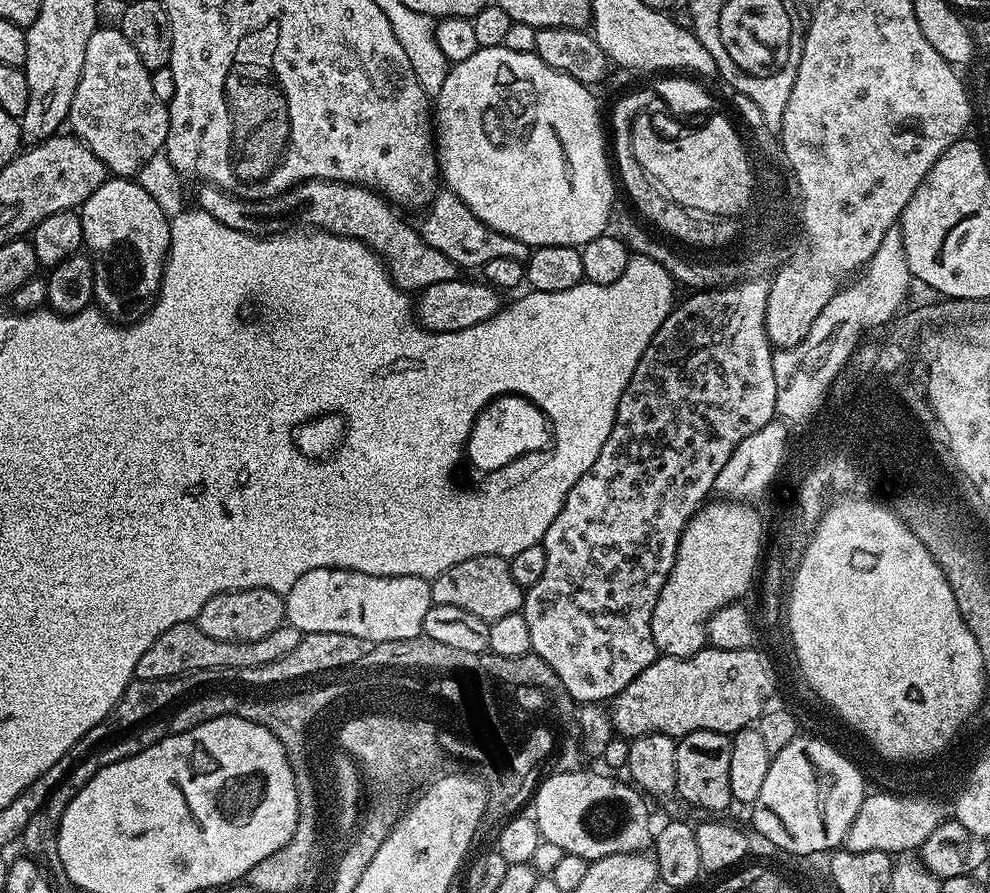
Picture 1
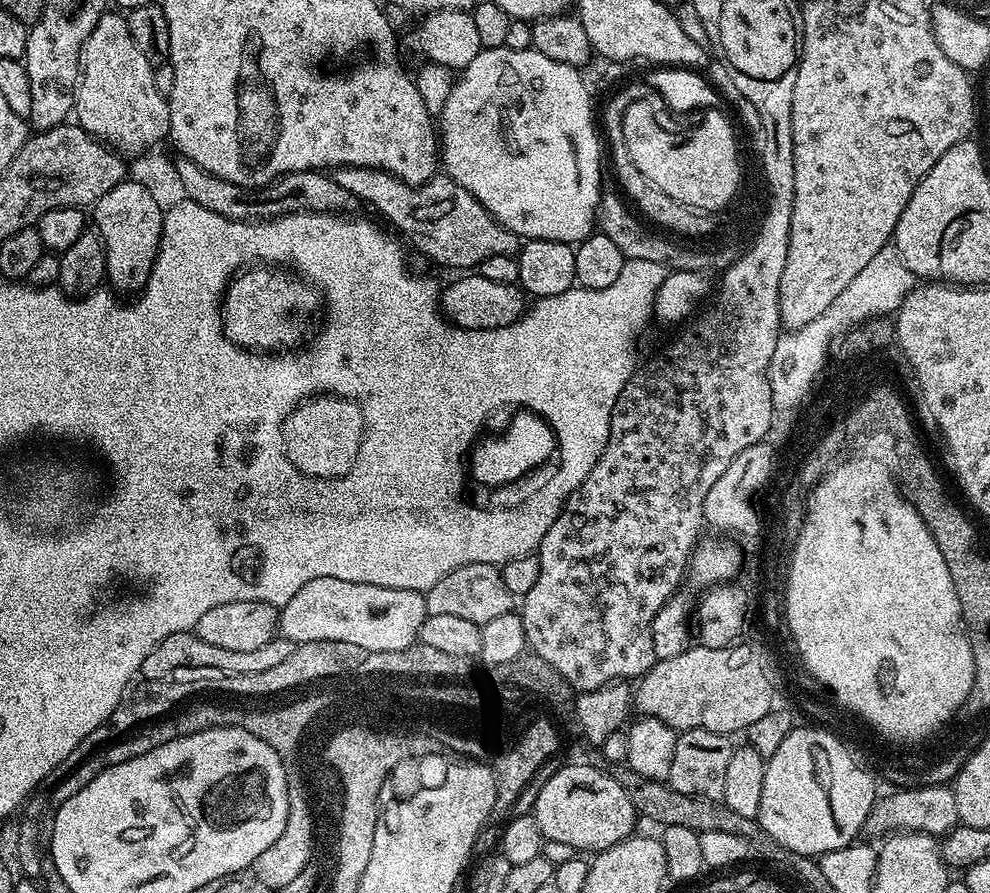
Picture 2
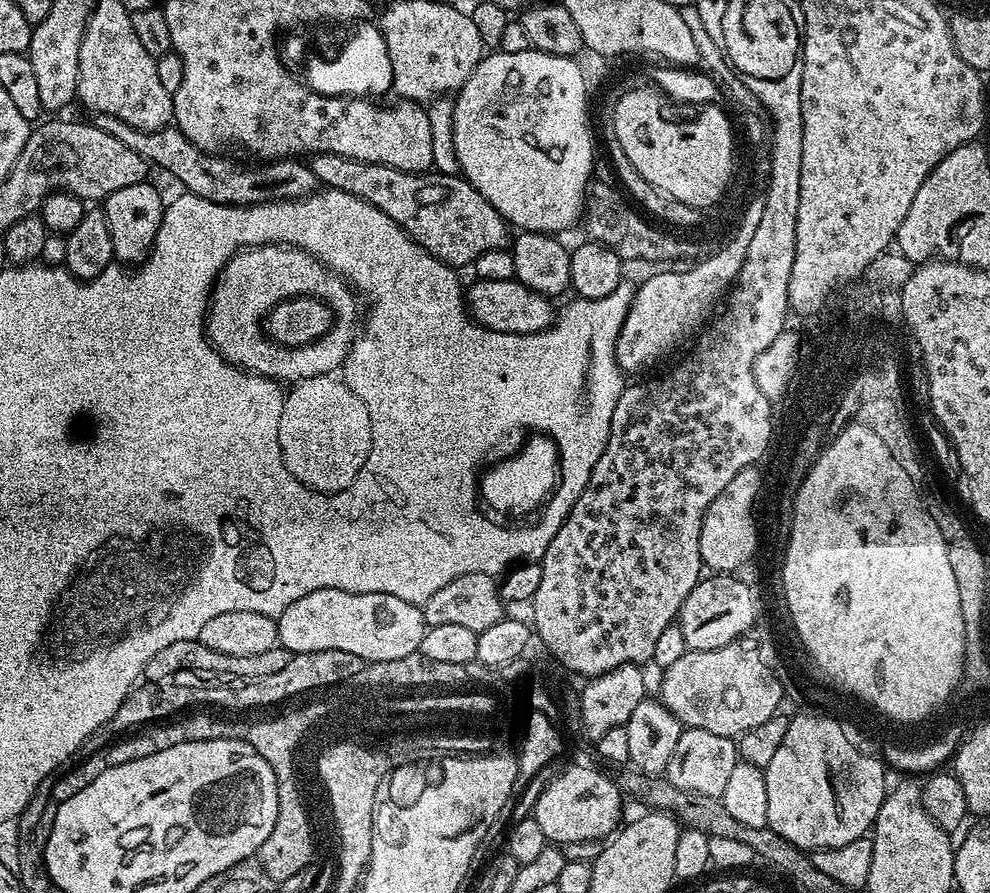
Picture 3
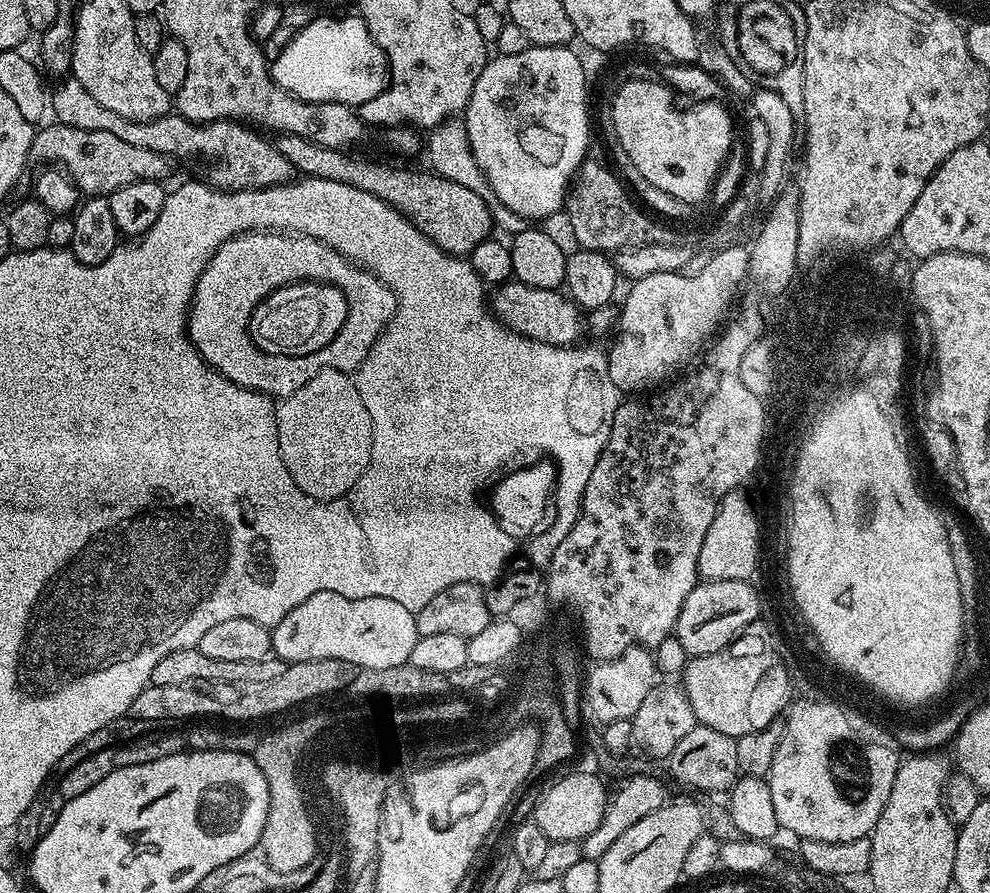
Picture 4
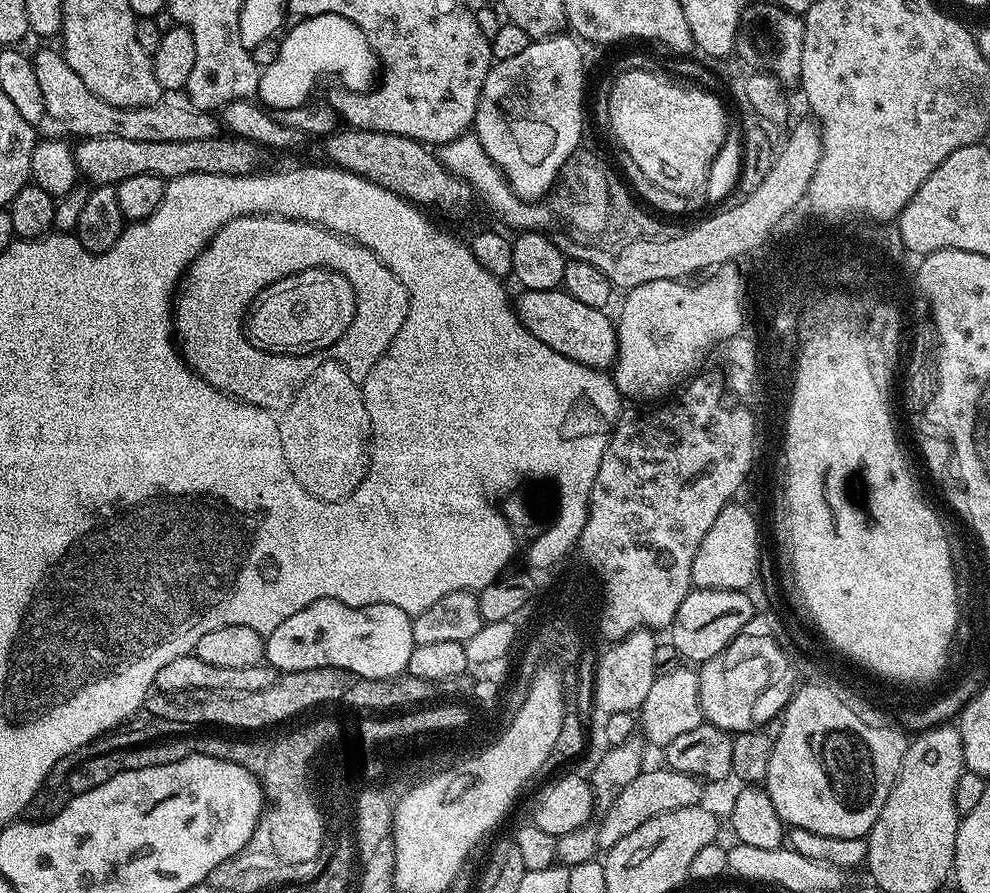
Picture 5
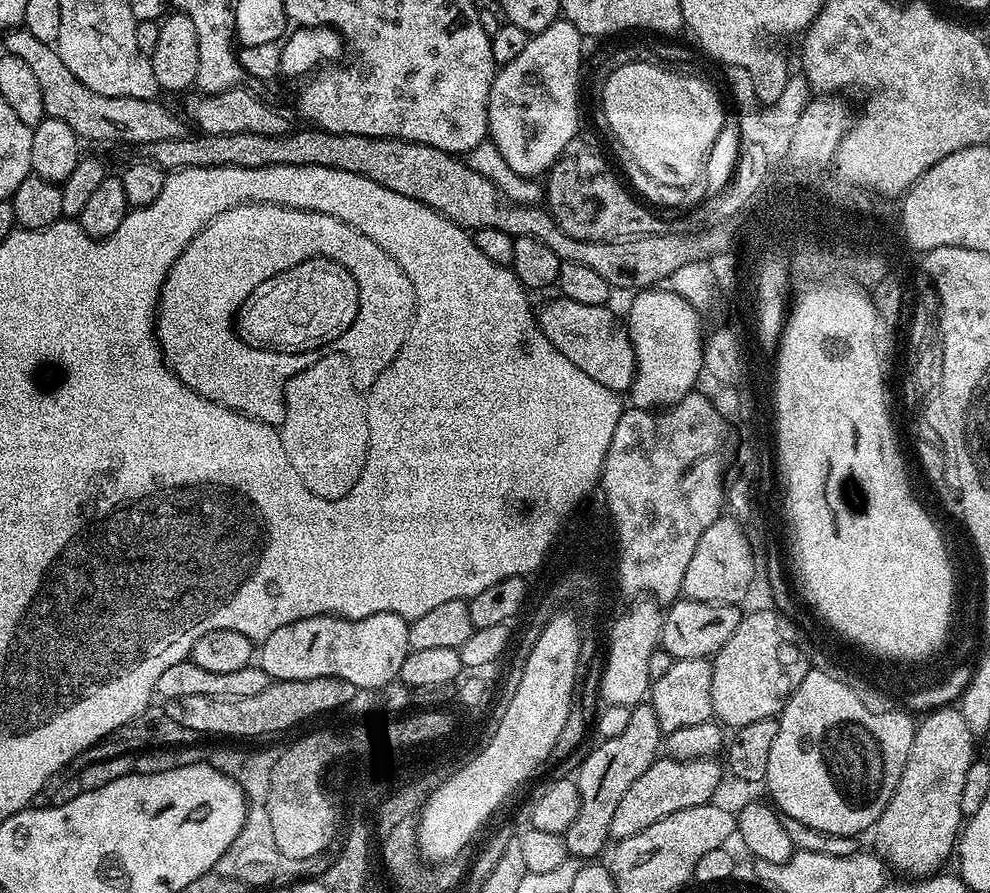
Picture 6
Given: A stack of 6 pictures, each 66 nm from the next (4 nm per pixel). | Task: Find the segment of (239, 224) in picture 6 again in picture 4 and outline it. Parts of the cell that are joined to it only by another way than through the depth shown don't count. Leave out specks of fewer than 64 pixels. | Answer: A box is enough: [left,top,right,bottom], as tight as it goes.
[188,230,398,398]

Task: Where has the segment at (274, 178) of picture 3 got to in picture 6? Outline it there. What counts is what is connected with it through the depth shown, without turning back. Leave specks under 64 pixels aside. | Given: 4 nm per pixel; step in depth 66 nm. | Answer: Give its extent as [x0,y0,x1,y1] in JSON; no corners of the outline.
[3,30,186,146]

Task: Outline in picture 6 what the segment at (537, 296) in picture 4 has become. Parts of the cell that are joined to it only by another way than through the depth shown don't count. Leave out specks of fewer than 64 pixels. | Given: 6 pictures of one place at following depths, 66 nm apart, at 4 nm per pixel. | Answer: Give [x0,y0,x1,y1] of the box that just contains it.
[538,298,636,394]

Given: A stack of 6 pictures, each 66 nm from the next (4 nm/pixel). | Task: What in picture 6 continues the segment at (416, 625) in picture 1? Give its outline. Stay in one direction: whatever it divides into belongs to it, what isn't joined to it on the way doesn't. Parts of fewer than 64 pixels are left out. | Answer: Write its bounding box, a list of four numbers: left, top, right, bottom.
[258,614,410,690]

